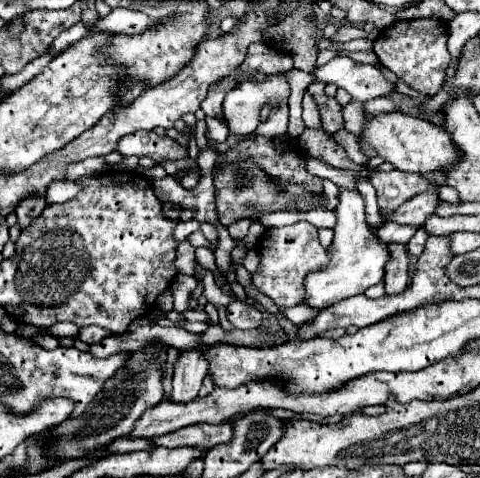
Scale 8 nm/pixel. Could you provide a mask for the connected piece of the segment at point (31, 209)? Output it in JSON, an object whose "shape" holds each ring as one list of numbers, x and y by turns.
{"shape":[[30,195,30,199,22,199,22,203,18,203,16,207,20,227,26,229,30,221,42,213,44,207,46,207,46,199,42,199,40,195]]}

